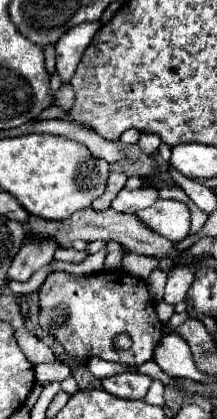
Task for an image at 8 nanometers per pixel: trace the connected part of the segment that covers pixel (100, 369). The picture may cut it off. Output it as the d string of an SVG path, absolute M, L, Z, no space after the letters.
M94 357L89 361L88 369L98 379L109 377L117 373L137 371L135 367L129 367L129 365L125 366L115 362L103 361L97 357Z

